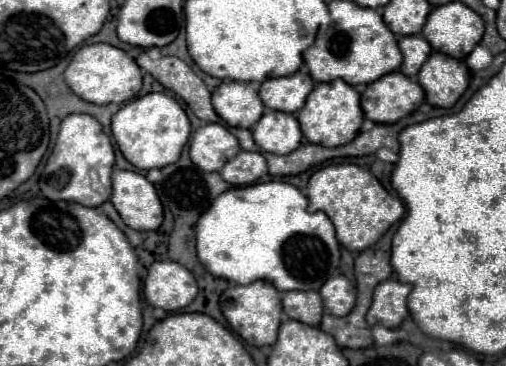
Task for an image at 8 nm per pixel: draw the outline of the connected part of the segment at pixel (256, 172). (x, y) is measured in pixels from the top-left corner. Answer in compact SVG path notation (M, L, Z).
M240 151L232 161L228 161L220 169L220 175L230 185L240 187L240 185L250 185L250 183L258 181L266 171L268 171L268 167L266 167L266 159L262 153Z

